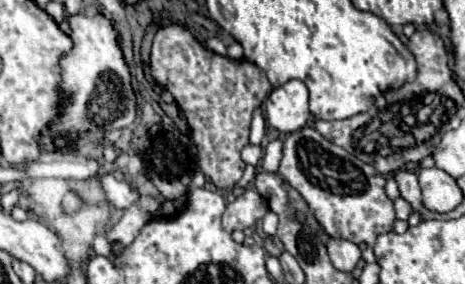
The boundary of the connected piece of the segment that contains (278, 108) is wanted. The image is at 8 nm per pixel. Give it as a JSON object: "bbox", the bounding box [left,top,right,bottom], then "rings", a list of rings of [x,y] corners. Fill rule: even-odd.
{"bbox":[265,80,309,132],"rings":[[[289,80],[265,100],[265,118],[279,132],[295,132],[309,120],[309,92],[301,80]]]}

